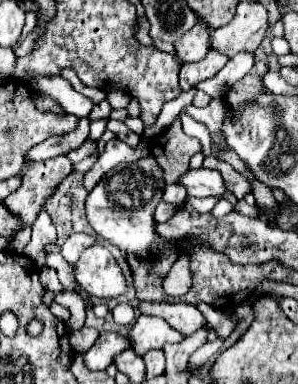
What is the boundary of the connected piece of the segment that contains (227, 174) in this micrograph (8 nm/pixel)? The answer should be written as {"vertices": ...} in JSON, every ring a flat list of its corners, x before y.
{"vertices":[[213,154,205,156,203,166,205,166,205,168,215,168,215,170,219,170,219,172,221,172,221,176,223,176,223,180,225,180,227,190,229,190,229,192,233,192,239,200,243,200,247,194,251,194,251,192,253,192,253,184,251,184,243,174,239,174,233,166,229,166,227,162,223,162,223,160,215,158]]}

